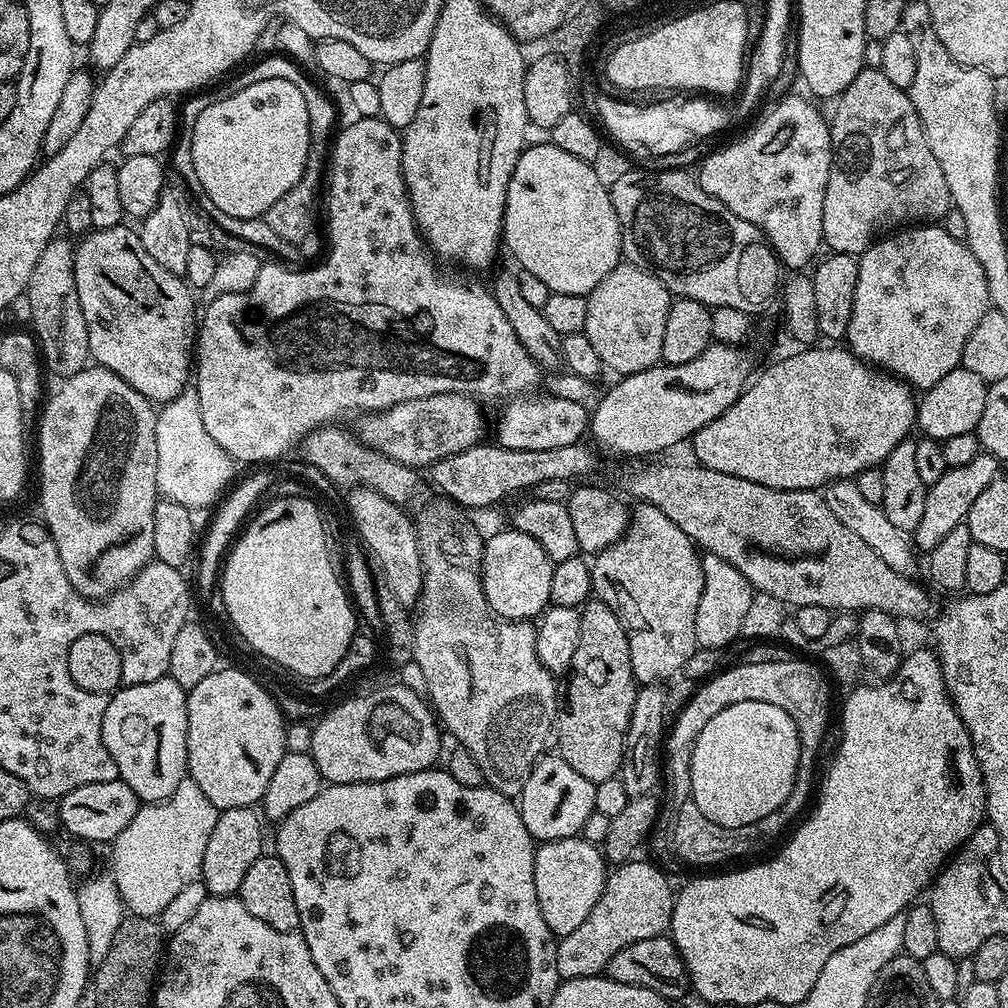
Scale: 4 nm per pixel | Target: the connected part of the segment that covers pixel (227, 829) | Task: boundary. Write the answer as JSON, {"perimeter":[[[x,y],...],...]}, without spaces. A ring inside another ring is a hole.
{"perimeter":[[[230,807],[221,811],[218,822],[214,824],[213,833],[210,834],[200,871],[200,879],[207,886],[209,895],[235,895],[247,870],[263,855],[261,817],[255,812],[257,811],[253,807]]]}

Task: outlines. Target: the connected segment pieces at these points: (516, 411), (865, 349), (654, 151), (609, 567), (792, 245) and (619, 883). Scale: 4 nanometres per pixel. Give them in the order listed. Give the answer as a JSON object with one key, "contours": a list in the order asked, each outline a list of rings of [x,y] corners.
{"contours":[[[[545,394],[533,400],[516,400],[506,405],[496,424],[494,440],[510,450],[558,450],[558,446],[581,443],[589,424],[590,412],[584,404],[566,402],[566,398]]],[[[908,226],[897,230],[871,244],[866,251],[860,253],[858,266],[858,286],[854,286],[854,310],[850,314],[850,326],[846,337],[846,344],[859,360],[867,360],[873,366],[879,366],[889,373],[900,377],[905,384],[916,390],[927,390],[934,386],[950,370],[961,367],[962,350],[966,346],[966,338],[974,334],[974,326],[982,322],[984,313],[989,311],[988,291],[986,290],[986,274],[982,274],[982,266],[978,266],[978,258],[968,249],[967,244],[958,238],[950,238],[942,226]]],[[[600,94],[595,111],[600,114],[603,131],[636,156],[672,156],[707,136],[718,135],[728,124],[728,112],[720,105],[723,103],[712,98],[684,98],[688,100],[673,104],[631,104],[631,99],[620,99],[624,100]]],[[[637,503],[630,512],[630,523],[628,531],[624,533],[620,539],[614,541],[609,548],[603,548],[602,551],[595,553],[594,559],[591,561],[592,566],[592,590],[595,599],[606,602],[606,606],[610,610],[616,612],[616,616],[622,622],[622,626],[626,630],[626,638],[630,642],[630,666],[634,670],[634,678],[637,685],[658,684],[668,682],[675,672],[679,673],[683,669],[684,663],[696,651],[698,645],[696,643],[696,635],[694,634],[694,618],[698,614],[698,602],[702,599],[702,590],[704,589],[704,571],[702,570],[702,556],[698,551],[696,544],[686,534],[682,534],[682,530],[678,526],[674,526],[674,522],[670,522],[670,518],[666,518],[666,514],[662,514],[662,510],[658,510],[658,506]]],[[[788,96],[778,101],[741,140],[710,153],[698,171],[702,190],[758,226],[788,270],[807,269],[824,244],[822,202],[832,165],[832,129],[808,100]]],[[[633,858],[626,864],[615,865],[607,873],[604,889],[594,902],[586,922],[570,934],[559,937],[556,946],[556,969],[561,981],[590,978],[607,969],[610,958],[634,942],[665,935],[672,923],[674,887],[652,864]]]]}

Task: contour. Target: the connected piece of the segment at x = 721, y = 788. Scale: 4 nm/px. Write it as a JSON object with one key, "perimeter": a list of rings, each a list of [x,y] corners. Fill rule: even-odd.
{"perimeter":[[[761,700],[726,706],[726,710],[714,714],[714,718],[702,726],[702,734],[698,734],[694,742],[694,754],[690,762],[691,803],[696,804],[706,818],[719,826],[744,827],[756,824],[766,814],[778,810],[786,798],[790,798],[799,765],[798,730],[786,710],[778,710],[778,706]]]}

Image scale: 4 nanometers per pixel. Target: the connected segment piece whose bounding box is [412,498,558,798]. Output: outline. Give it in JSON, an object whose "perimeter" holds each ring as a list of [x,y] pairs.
{"perimeter":[[[440,498],[433,504],[428,504],[418,516],[418,531],[420,533],[420,558],[422,560],[422,570],[424,571],[424,589],[420,591],[420,603],[418,613],[414,623],[416,626],[416,637],[414,638],[414,654],[412,659],[418,666],[422,666],[424,675],[424,685],[427,697],[430,699],[431,707],[434,709],[439,723],[445,729],[452,731],[455,743],[459,747],[465,748],[478,762],[482,770],[487,787],[494,788],[504,796],[513,798],[519,797],[520,791],[526,786],[526,780],[534,770],[537,762],[549,755],[551,746],[554,744],[554,737],[558,732],[558,692],[556,696],[557,677],[546,670],[543,660],[540,658],[540,649],[536,647],[536,624],[527,620],[504,620],[501,616],[492,611],[492,607],[486,602],[486,594],[482,586],[480,577],[480,563],[484,561],[484,540],[470,525],[464,521],[465,513],[457,505],[447,498]]]}

